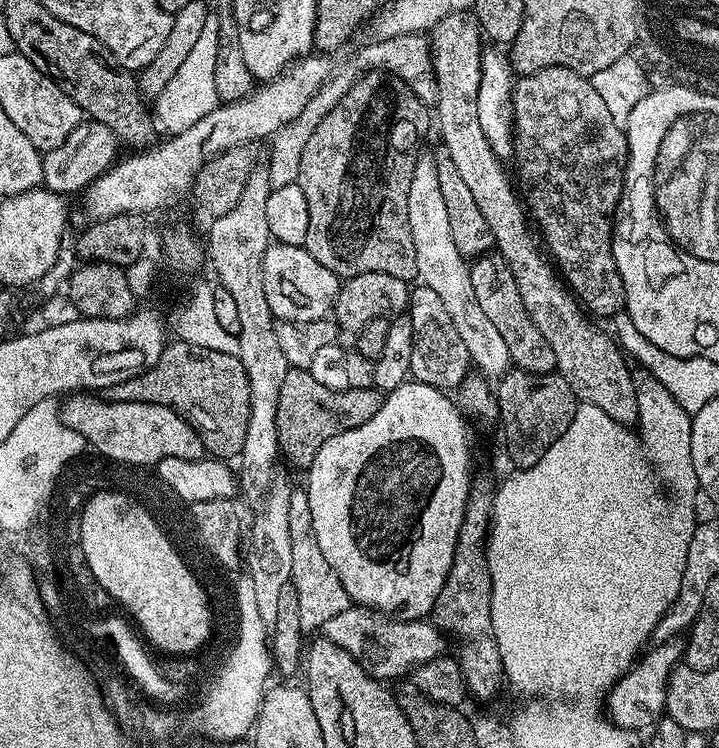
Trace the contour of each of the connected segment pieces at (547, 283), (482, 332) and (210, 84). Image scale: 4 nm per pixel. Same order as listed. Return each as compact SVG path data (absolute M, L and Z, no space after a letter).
M454 12L442 18L430 30L432 65L436 75L434 111L440 123L440 136L444 139L441 140L442 146L454 161L459 176L465 180L474 202L478 202L482 209L482 218L486 218L486 226L492 231L495 251L508 263L508 269L514 274L514 282L518 282L518 294L522 294L522 302L530 318L534 318L534 326L538 326L550 350L554 350L556 371L562 378L566 378L566 382L570 382L570 390L576 395L577 401L598 406L598 410L610 414L614 422L625 426L635 425L640 419L636 398L637 381L632 380L625 353L613 337L612 341L606 333L599 332L591 324L593 321L554 271L545 253L536 249L524 225L526 214L521 201L520 204L516 201L516 194L504 173L505 165L491 149L479 125L476 99L482 81L480 40L482 33L479 24L471 15L462 12Z
M421 154L416 158L414 178L410 178L406 214L410 214L410 234L414 238L414 258L418 258L416 274L419 283L435 290L438 298L446 305L473 365L485 377L503 376L512 364L510 350L506 350L502 334L490 322L490 318L486 318L482 306L478 306L478 298L474 298L474 286L470 286L468 273L470 264L458 250L458 246L454 246L454 237L450 234L450 217L446 214L446 202L443 201L442 190L438 187L436 162L431 155Z
M208 15L206 26L202 26L202 34L194 50L190 50L178 66L170 82L166 82L166 88L154 98L154 120L157 125L165 128L168 136L182 134L182 130L190 130L194 122L206 118L210 110L214 110L221 103L218 94L218 86L214 86L214 66L218 62L218 50L220 49L220 27L215 15Z

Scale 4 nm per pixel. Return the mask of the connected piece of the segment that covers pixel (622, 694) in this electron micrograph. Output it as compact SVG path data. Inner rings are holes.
M683 639L665 640L657 643L650 652L645 651L632 667L612 685L606 696L606 716L617 728L637 730L651 729L665 715L664 703L670 674L681 663L684 655Z

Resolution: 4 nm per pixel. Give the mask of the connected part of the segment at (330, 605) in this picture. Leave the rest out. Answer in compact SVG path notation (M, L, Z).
M290 491L290 587L298 594L298 618L302 618L302 630L306 634L323 629L330 618L342 614L350 607L350 601L338 574L326 562L318 538L314 534L314 518L310 518L310 498L307 491Z

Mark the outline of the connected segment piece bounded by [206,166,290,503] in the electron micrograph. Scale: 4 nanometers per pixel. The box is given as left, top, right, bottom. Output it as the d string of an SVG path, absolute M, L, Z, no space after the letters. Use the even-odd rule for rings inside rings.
M256 166L253 167L252 173L250 174L250 178L246 182L245 189L242 190L242 198L238 198L238 206L234 206L234 210L230 210L230 214L222 214L221 216L215 217L209 224L210 230L208 232L208 248L206 244L206 250L210 252L210 260L212 262L212 266L214 268L214 272L218 278L217 283L224 288L225 290L229 291L230 295L233 297L233 301L237 303L237 313L241 319L241 325L239 327L239 334L237 336L239 340L239 352L238 358L242 362L243 369L246 370L247 374L247 382L250 383L250 400L251 400L251 410L250 410L250 422L247 423L246 428L246 441L243 447L243 450L240 451L240 455L238 458L238 465L240 464L240 468L238 467L238 486L241 490L241 493L245 494L245 496L252 502L261 501L267 491L273 485L274 479L274 468L276 466L276 458L278 460L279 457L279 446L278 446L278 438L277 438L277 425L276 425L276 408L278 408L278 394L280 394L280 387L284 381L284 377L286 376L286 372L289 370L290 365L286 362L286 356L284 355L281 348L278 345L278 336L275 330L276 320L270 310L270 306L266 303L266 292L263 289L262 283L262 272L261 272L261 264L262 258L264 257L265 251L267 250L268 246L271 244L272 239L269 234L269 226L267 225L266 219L266 198L270 198L270 194L272 193L273 186L270 181L268 181L268 174L267 171L263 167Z

